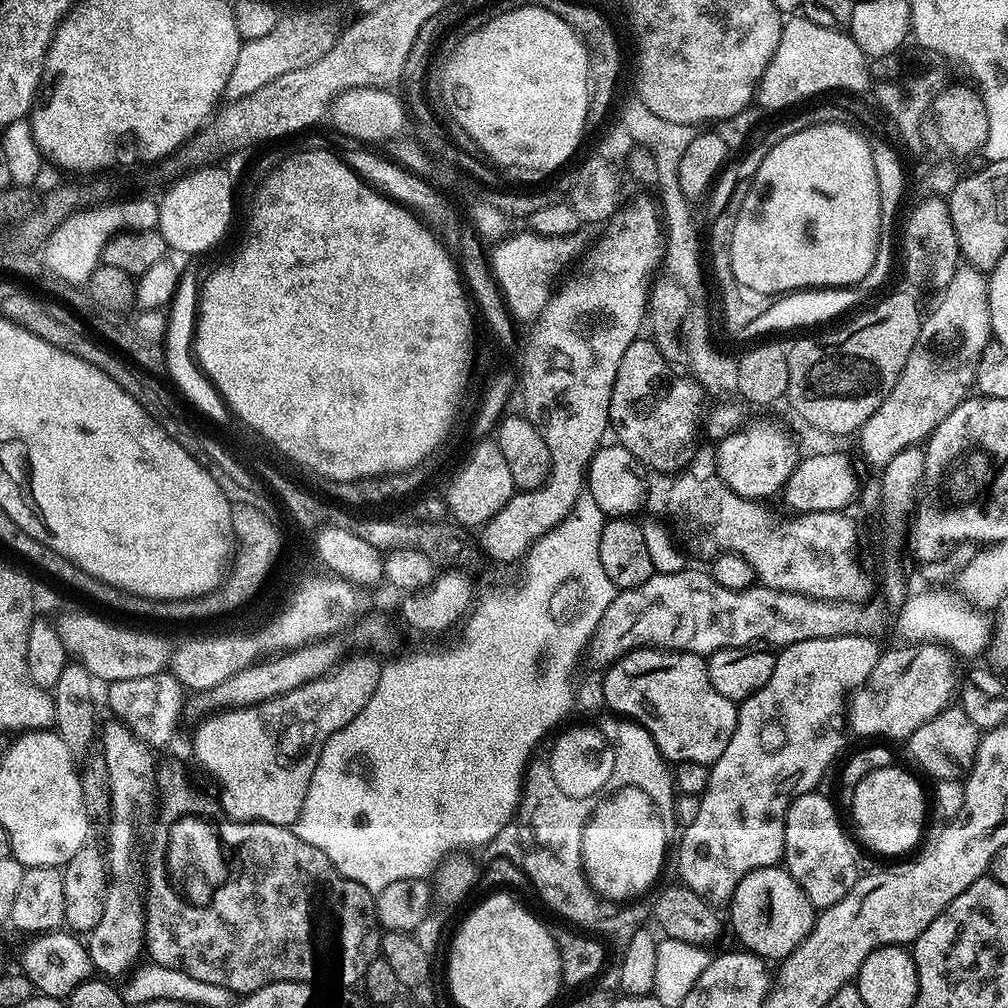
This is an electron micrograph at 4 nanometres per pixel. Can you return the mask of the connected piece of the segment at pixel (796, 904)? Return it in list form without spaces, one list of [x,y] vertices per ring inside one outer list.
[[[784,866],[759,868],[734,890],[730,901],[732,907],[732,928],[739,942],[747,951],[763,957],[768,962],[783,961],[811,934],[816,926],[817,909]]]

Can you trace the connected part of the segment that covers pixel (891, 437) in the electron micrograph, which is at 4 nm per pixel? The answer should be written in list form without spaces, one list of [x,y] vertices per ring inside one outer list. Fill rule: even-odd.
[[[961,266],[956,269],[954,278],[939,293],[940,301],[932,308],[932,313],[925,315],[920,322],[918,342],[914,342],[914,350],[910,350],[910,358],[906,358],[906,366],[902,366],[902,374],[898,382],[894,382],[894,390],[886,394],[882,406],[862,422],[858,433],[860,439],[860,456],[876,470],[883,470],[896,454],[902,453],[912,445],[927,441],[932,431],[973,391],[976,382],[976,367],[980,356],[989,341],[993,339],[990,322],[990,302],[988,301],[988,276],[976,268]]]

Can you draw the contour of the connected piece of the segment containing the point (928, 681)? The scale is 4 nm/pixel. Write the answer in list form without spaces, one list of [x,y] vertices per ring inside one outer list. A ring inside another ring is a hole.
[[[937,644],[896,647],[889,652],[881,651],[878,666],[870,670],[870,678],[847,701],[847,727],[860,736],[885,736],[888,742],[907,741],[922,722],[930,722],[934,714],[953,703],[958,672],[956,676],[957,661],[952,652]]]

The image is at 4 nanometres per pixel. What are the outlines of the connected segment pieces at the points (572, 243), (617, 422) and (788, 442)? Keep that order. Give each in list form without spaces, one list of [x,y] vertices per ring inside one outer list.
[[[524,230],[517,236],[508,234],[491,245],[491,272],[513,321],[535,322],[539,319],[558,281],[569,271],[568,264],[575,265],[589,247],[590,239],[585,232],[579,230],[565,236],[540,236],[534,231]]]
[[[652,338],[644,339],[630,342],[626,354],[622,354],[622,362],[614,378],[608,418],[611,431],[616,431],[615,439],[630,450],[632,457],[645,469],[657,468],[660,472],[670,472],[681,467],[679,464],[683,462],[684,455],[692,448],[696,428],[698,432],[702,424],[700,403],[706,396],[695,379],[672,376],[673,369],[655,341]]]
[[[768,424],[762,428],[748,427],[741,427],[715,445],[714,472],[726,487],[734,490],[734,494],[747,500],[764,502],[767,501],[767,496],[772,496],[775,492],[777,495],[783,489],[795,469],[798,454],[791,438],[780,429],[771,428]]]

